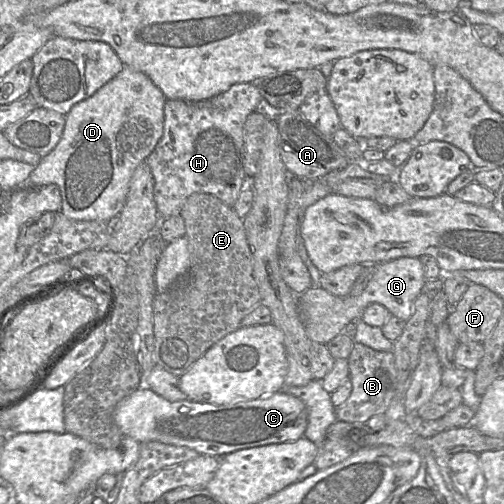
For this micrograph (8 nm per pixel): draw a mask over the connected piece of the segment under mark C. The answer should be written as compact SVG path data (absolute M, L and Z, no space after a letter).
M137 389L114 408L113 419L123 436L139 443L158 441L185 446L200 455L222 457L228 453L300 439L307 427L307 409L296 396L278 391L258 399L228 404L192 400L171 402L151 389Z

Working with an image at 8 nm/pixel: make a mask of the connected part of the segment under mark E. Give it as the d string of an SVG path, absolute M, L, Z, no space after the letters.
M193 193L180 214L185 222L191 265L165 292L157 293L153 302L155 362L176 377L183 376L209 348L241 327L242 319L261 303L244 222L233 208L214 195Z

